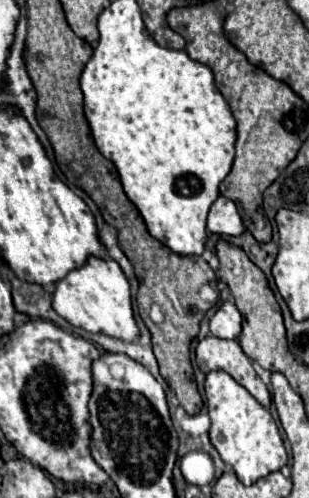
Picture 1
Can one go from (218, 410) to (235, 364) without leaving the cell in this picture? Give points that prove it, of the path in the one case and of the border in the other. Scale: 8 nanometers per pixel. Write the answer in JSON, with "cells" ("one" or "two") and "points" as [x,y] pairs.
{"cells":"two","points":[[207,374],[213,371],[228,373],[239,385],[245,387],[265,409],[269,410]]}

